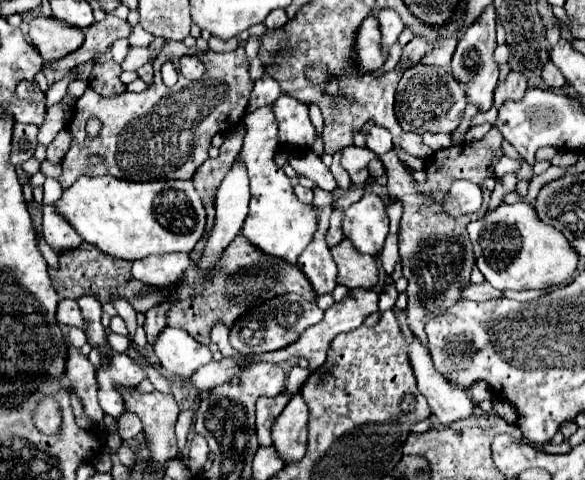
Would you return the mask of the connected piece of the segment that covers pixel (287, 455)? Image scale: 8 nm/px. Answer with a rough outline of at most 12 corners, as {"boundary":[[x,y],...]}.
{"boundary":[[296,393],[272,427],[286,463],[306,453],[308,405]]}

